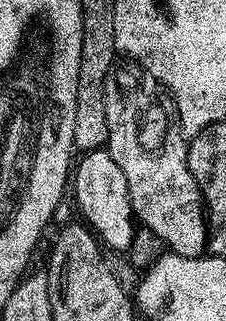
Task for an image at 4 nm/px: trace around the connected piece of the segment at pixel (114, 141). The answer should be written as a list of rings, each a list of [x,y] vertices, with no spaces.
[[[119,68],[111,69],[108,80],[106,81],[106,111],[108,112],[108,140],[106,141],[106,146],[112,156],[112,160],[116,160],[116,164],[120,164],[120,172],[124,172],[124,180],[128,180],[128,192],[130,193],[130,203],[134,209],[135,219],[137,219],[145,229],[156,232],[156,236],[160,236],[160,240],[166,243],[167,247],[169,247],[173,253],[179,254],[180,256],[188,256],[189,258],[199,257],[208,246],[208,214],[204,209],[202,192],[199,190],[196,180],[188,168],[188,160],[186,159],[186,147],[188,142],[179,131],[173,101],[166,96],[161,98],[156,91],[149,90],[132,71],[118,69]]]

